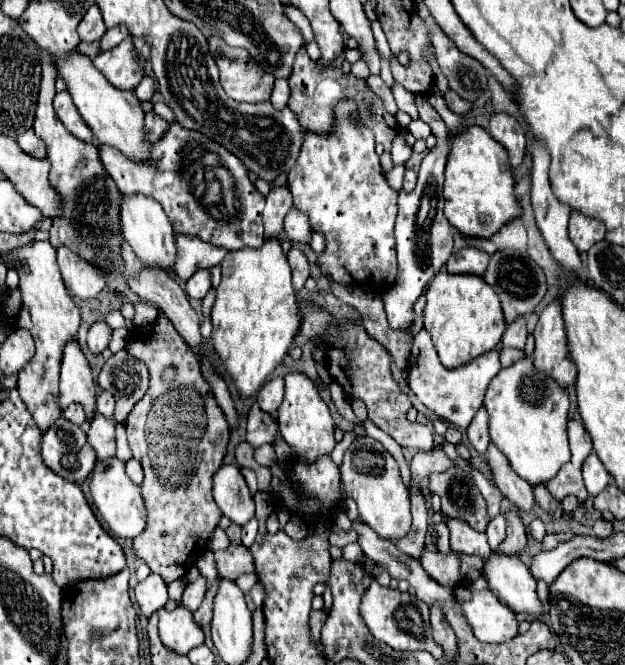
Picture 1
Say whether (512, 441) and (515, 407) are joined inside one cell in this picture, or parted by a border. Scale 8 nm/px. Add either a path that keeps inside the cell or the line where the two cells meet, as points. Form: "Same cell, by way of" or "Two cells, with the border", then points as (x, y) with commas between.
Same cell, by way of (519, 426)

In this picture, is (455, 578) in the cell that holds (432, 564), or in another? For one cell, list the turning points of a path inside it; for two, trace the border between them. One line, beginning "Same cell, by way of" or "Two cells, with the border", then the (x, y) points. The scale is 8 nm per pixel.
Same cell, by way of (443, 570)

